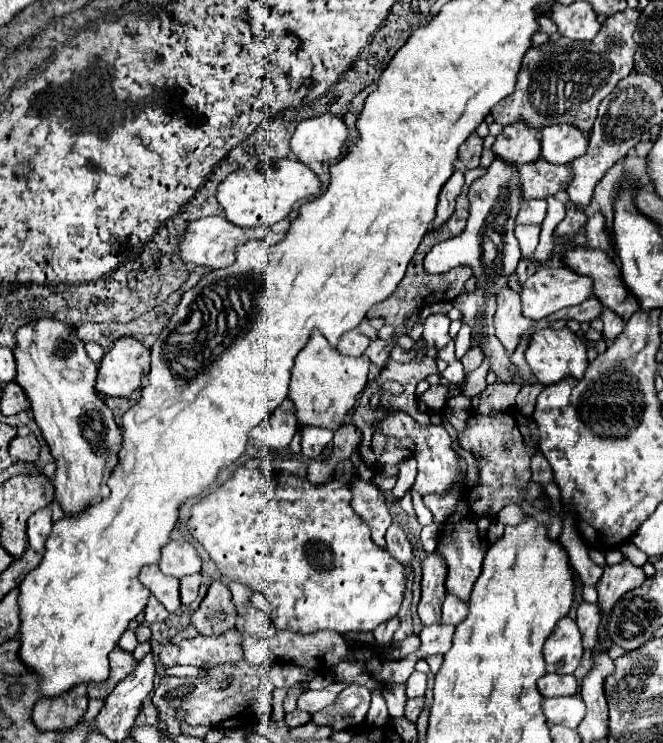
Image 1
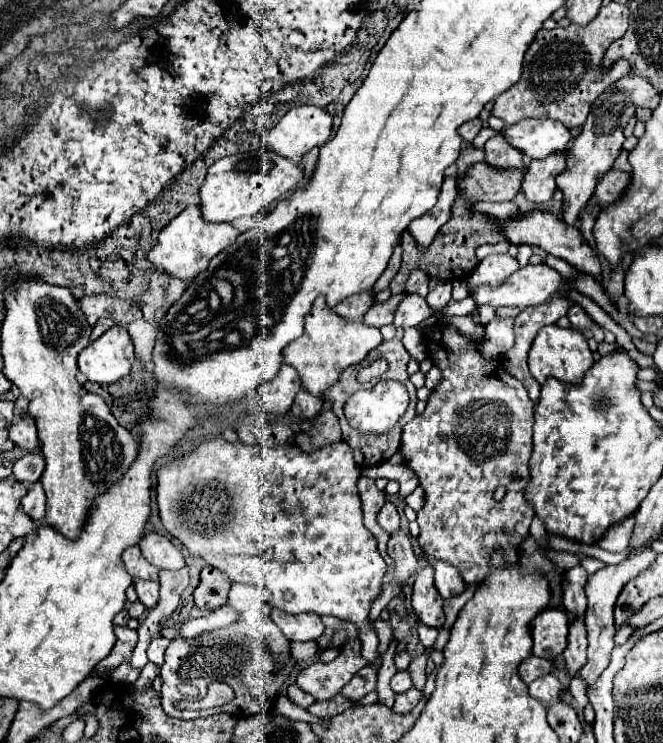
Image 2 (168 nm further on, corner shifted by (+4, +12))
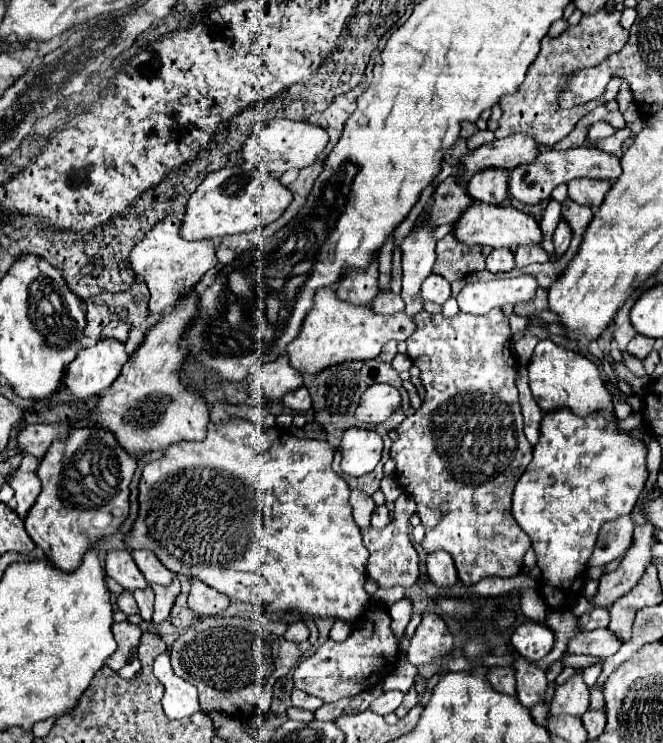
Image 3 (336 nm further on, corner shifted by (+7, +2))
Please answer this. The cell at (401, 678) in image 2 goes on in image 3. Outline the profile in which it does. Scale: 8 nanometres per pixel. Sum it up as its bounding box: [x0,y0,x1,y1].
[369,690,403,716]

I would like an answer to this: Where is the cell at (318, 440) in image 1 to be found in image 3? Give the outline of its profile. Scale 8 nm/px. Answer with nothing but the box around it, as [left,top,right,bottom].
[283,386,311,412]

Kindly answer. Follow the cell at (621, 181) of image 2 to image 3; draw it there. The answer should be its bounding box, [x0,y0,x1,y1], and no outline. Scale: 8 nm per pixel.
[567,178,613,208]

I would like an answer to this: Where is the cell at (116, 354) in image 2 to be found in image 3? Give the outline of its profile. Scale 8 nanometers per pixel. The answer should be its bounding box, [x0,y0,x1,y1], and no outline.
[65,338,129,398]

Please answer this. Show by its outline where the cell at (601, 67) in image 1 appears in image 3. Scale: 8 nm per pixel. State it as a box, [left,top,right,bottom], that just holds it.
[495,10,629,146]

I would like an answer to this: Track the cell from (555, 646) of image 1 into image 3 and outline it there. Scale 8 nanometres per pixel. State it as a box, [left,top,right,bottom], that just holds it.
[513,622,555,660]

